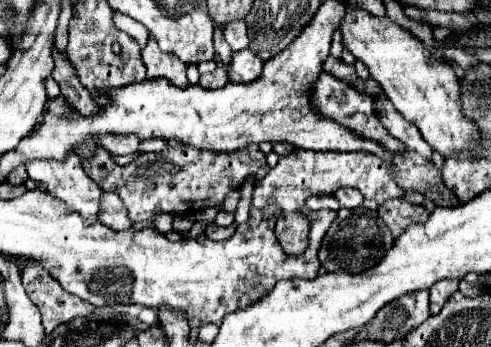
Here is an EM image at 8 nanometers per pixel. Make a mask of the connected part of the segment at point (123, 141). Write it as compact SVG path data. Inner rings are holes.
M102 137L98 145L108 149L112 155L128 155L128 153L136 153L138 149L136 137Z

